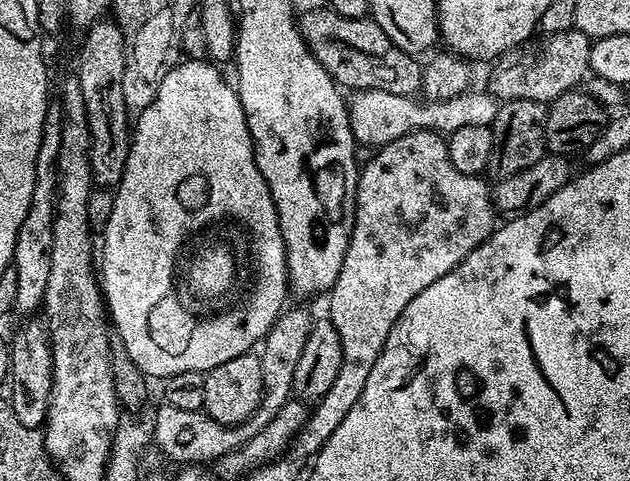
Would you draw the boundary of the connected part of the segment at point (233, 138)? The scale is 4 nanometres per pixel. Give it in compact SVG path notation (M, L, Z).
M188 60L176 64L173 70L169 70L169 74L165 74L165 78L161 82L161 86L157 90L157 94L153 98L153 102L149 106L145 106L139 113L139 121L134 121L133 131L131 134L131 149L129 150L129 158L125 162L125 170L123 177L120 178L117 187L114 189L115 201L113 202L113 212L109 215L108 224L101 231L103 237L103 268L101 264L101 287L103 290L103 298L110 323L113 325L114 335L121 338L121 342L125 342L125 350L129 350L129 358L133 358L133 362L137 362L139 369L148 376L148 378L166 378L176 376L182 372L201 372L208 373L217 366L221 366L221 362L229 362L229 358L237 358L238 356L248 355L245 350L245 340L237 340L233 336L233 342L217 342L211 340L209 344L203 344L203 348L197 348L201 344L197 344L197 338L193 340L191 336L190 344L181 353L171 356L169 350L165 350L157 342L153 335L153 317L156 310L152 307L153 292L164 292L163 288L159 288L159 280L167 280L167 276L171 276L171 264L233 264L229 248L223 250L213 250L213 228L217 226L235 226L235 216L247 216L247 212L251 212L251 204L269 204L269 186L265 182L265 178L261 174L261 170L257 170L257 162L255 161L255 146L251 143L251 135L247 129L247 119L243 113L243 107L239 101L238 91L234 87L227 85L227 80L219 72L220 69L214 63L207 60Z

